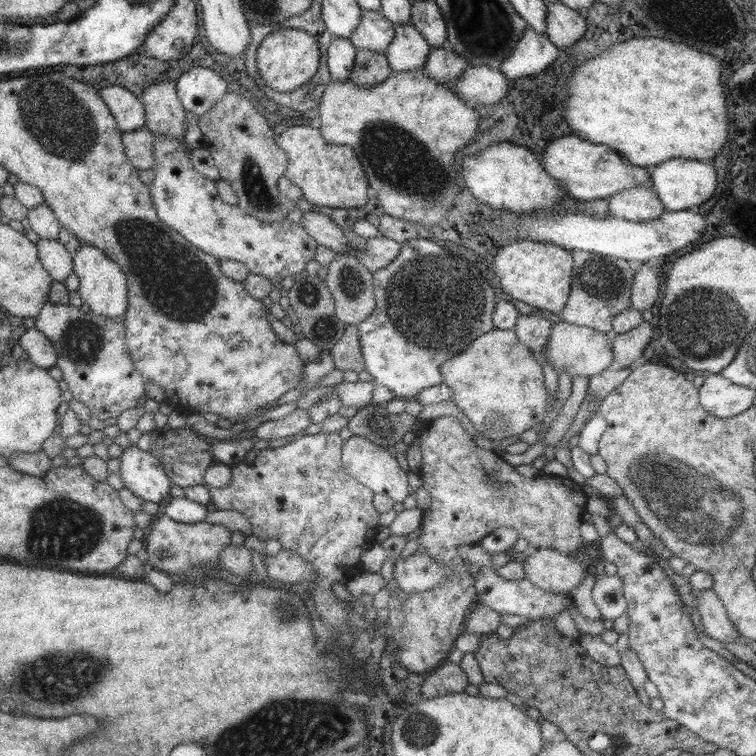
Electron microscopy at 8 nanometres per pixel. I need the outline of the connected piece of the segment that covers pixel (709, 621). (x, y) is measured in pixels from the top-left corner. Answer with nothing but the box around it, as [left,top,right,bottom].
[692,588,746,643]

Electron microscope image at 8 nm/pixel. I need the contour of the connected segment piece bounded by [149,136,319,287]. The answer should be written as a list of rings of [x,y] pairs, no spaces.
[[[154,137],[153,158],[155,166],[152,170],[155,174],[154,181],[149,185],[152,200],[157,216],[169,228],[180,234],[194,246],[220,260],[234,260],[246,265],[250,272],[261,274],[270,279],[279,287],[279,282],[286,276],[294,276],[305,270],[309,260],[314,259],[316,248],[319,245],[316,240],[306,233],[301,224],[295,224],[286,219],[285,222],[266,223],[260,218],[254,218],[246,214],[237,204],[228,204],[220,199],[216,181],[198,173],[190,160],[191,152],[186,149],[183,140],[176,138]]]

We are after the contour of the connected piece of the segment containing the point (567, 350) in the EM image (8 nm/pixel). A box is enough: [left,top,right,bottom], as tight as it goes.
[542,319,613,379]

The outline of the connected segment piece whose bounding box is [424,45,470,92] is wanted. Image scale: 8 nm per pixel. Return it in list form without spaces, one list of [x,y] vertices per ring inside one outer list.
[[[443,45],[431,48],[424,71],[426,76],[439,84],[451,87],[454,92],[453,81],[460,78],[469,66],[466,58]]]

